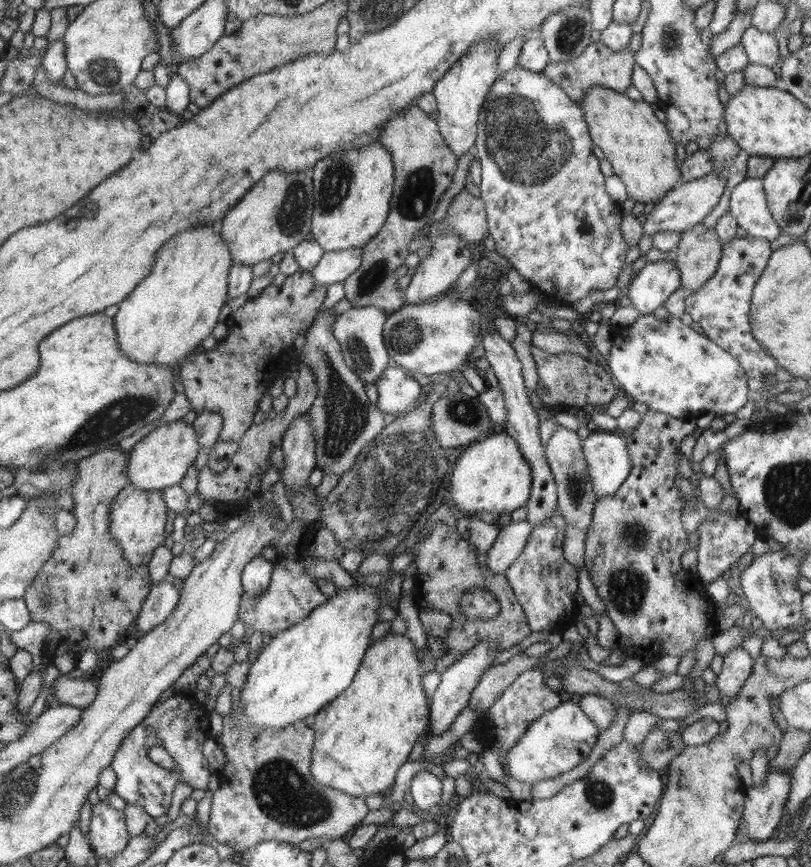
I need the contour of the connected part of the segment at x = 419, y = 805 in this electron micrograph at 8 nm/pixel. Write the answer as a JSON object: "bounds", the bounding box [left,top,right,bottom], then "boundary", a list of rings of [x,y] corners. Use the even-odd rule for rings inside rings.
{"bounds":[410,769,442,816],"boundary":[[[426,769],[418,772],[410,782],[410,794],[416,806],[416,811],[430,816],[436,812],[441,802],[442,782],[438,776]]]}

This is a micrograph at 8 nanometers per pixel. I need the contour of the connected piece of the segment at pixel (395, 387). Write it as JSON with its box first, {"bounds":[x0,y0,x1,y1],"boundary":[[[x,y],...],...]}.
{"bounds":[375,366,422,416],"boundary":[[[388,366],[375,382],[378,390],[378,408],[388,416],[405,415],[414,408],[422,396],[422,387],[408,370],[400,366]]]}

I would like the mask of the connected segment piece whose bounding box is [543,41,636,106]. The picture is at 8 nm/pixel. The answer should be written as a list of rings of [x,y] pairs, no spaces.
[[[598,41],[591,42],[573,61],[549,62],[543,73],[555,85],[561,86],[562,90],[579,106],[591,86],[604,85],[606,88],[625,94],[626,89],[632,85],[631,76],[635,65],[634,55],[629,48],[614,52]]]

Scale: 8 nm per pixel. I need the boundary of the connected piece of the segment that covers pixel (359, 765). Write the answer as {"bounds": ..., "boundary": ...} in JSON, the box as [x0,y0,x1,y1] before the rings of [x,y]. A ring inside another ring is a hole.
{"bounds":[310,634,429,799],"boundary":[[[387,634],[372,642],[365,652],[352,684],[334,702],[318,710],[311,727],[315,733],[310,774],[326,788],[341,790],[363,799],[371,794],[388,794],[395,784],[396,773],[408,761],[418,740],[423,740],[429,728],[429,698],[422,688],[422,671],[417,648],[406,635]]]}

